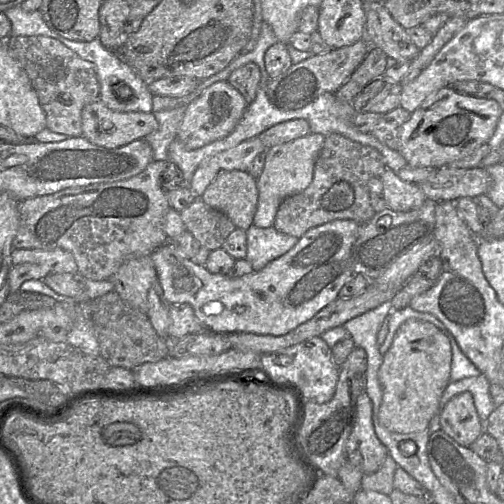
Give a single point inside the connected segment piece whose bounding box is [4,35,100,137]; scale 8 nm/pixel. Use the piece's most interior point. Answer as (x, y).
(65, 83)

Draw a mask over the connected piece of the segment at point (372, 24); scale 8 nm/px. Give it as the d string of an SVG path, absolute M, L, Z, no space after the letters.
M364 2L365 39L371 47L380 48L387 57L393 59L414 59L420 50L411 41L407 30L403 28L384 3Z

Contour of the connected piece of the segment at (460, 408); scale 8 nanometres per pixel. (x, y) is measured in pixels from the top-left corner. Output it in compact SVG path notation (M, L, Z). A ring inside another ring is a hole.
M462 392L449 400L442 411L440 425L460 445L470 447L483 434L483 422L473 395Z

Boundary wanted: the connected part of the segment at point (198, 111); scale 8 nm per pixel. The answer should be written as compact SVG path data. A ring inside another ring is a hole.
M218 81L185 106L177 138L187 149L191 150L220 140L234 130L247 107L248 103L244 97L228 81Z

